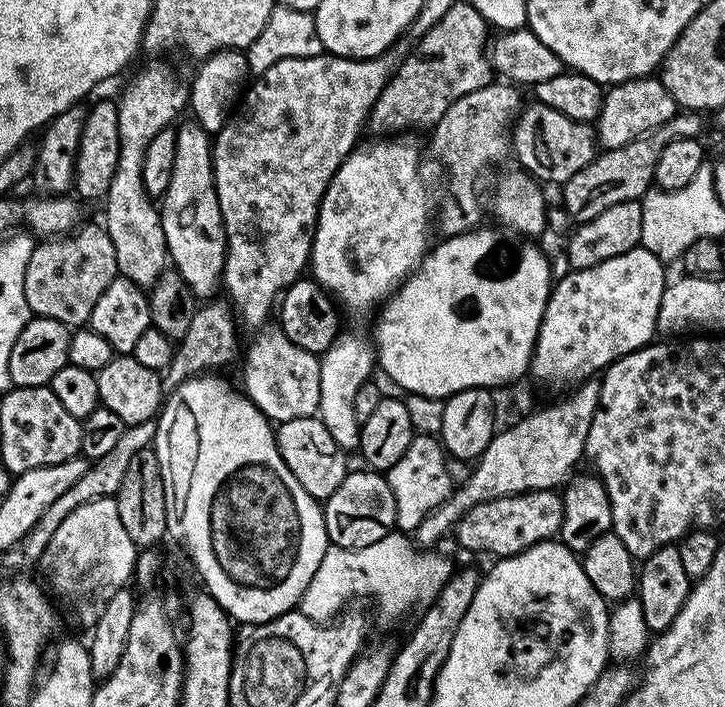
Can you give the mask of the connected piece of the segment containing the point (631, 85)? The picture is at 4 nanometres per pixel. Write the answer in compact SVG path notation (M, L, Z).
M659 78L627 80L611 85L604 93L600 116L594 122L596 138L601 149L617 148L634 142L634 138L645 136L655 128L667 124L678 111L676 99L662 86Z

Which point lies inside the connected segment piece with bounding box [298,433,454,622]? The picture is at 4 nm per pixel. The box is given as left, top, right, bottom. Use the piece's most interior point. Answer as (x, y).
(398, 577)

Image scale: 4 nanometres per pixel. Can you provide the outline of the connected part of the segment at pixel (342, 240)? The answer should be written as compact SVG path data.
M376 138L373 144L361 143L353 148L351 154L340 163L340 169L332 175L332 180L328 184L328 189L324 191L324 196L320 199L320 213L316 215L316 236L312 239L312 255L310 257L310 276L315 280L325 292L331 294L337 301L344 303L344 308L348 312L353 312L356 316L364 316L367 312L375 313L387 301L388 297L408 279L417 264L424 259L429 251L428 231L433 231L434 224L428 219L434 216L434 200L428 193L428 188L424 185L424 180L420 177L420 148L408 138Z

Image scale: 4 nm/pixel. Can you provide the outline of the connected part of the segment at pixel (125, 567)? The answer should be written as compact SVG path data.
M103 498L78 506L66 517L54 531L54 538L50 538L50 546L46 546L38 568L48 575L51 595L82 623L94 626L102 618L106 602L133 579L137 555L138 546L126 534L122 518L118 518L115 499Z

